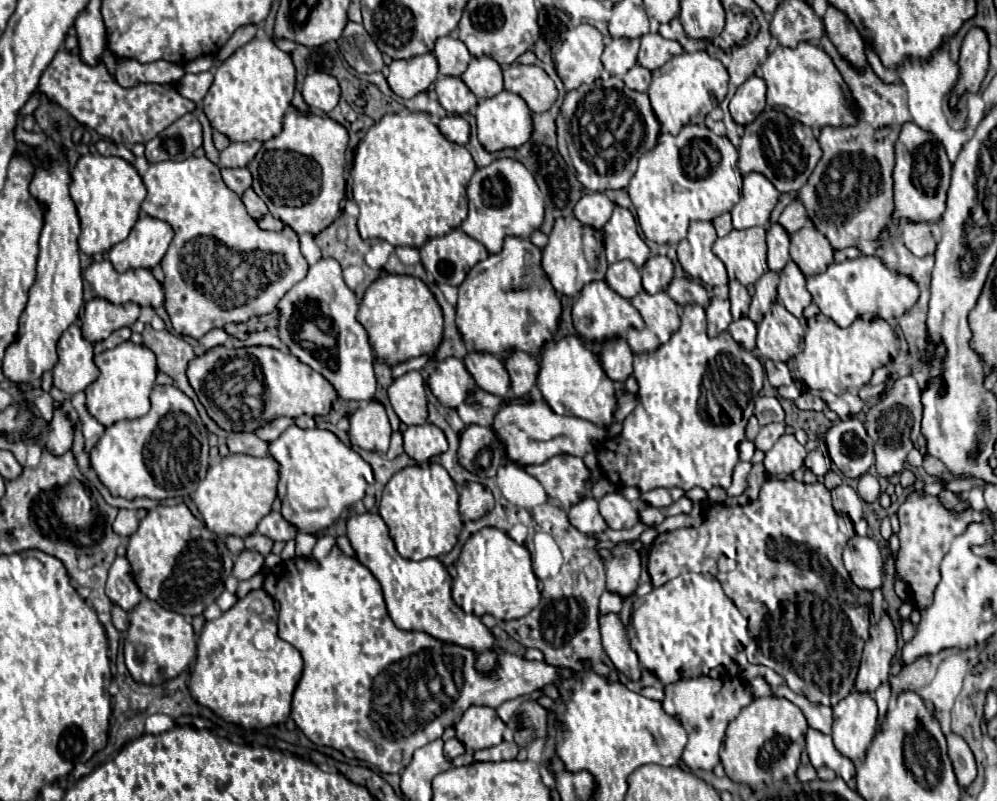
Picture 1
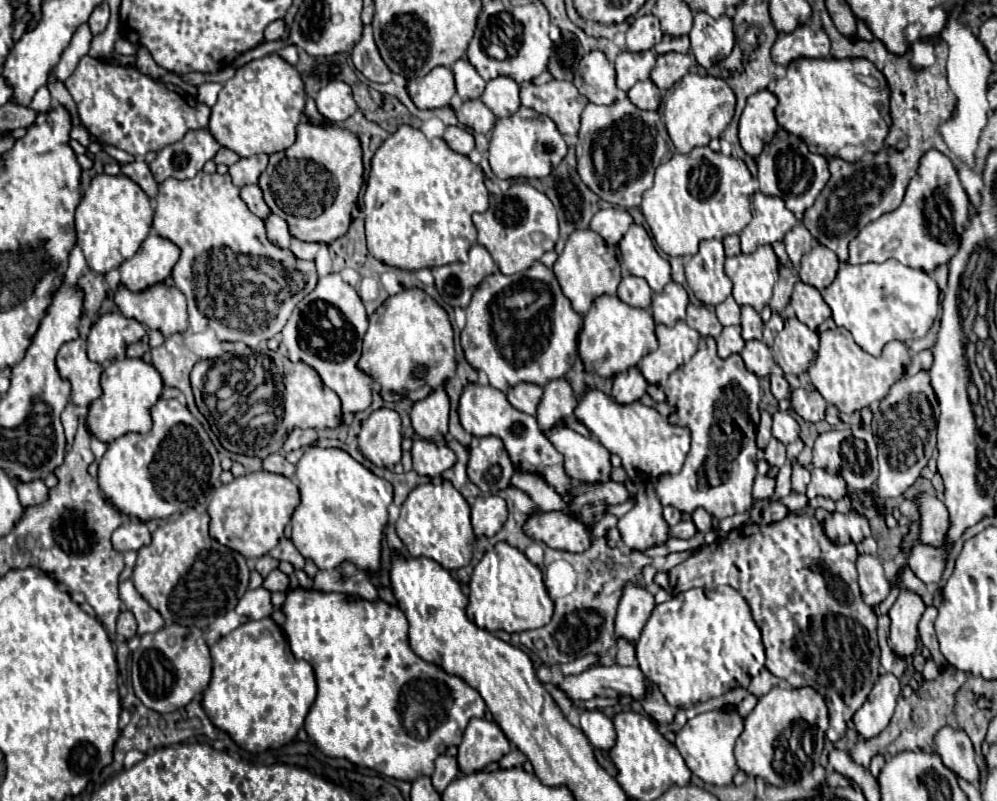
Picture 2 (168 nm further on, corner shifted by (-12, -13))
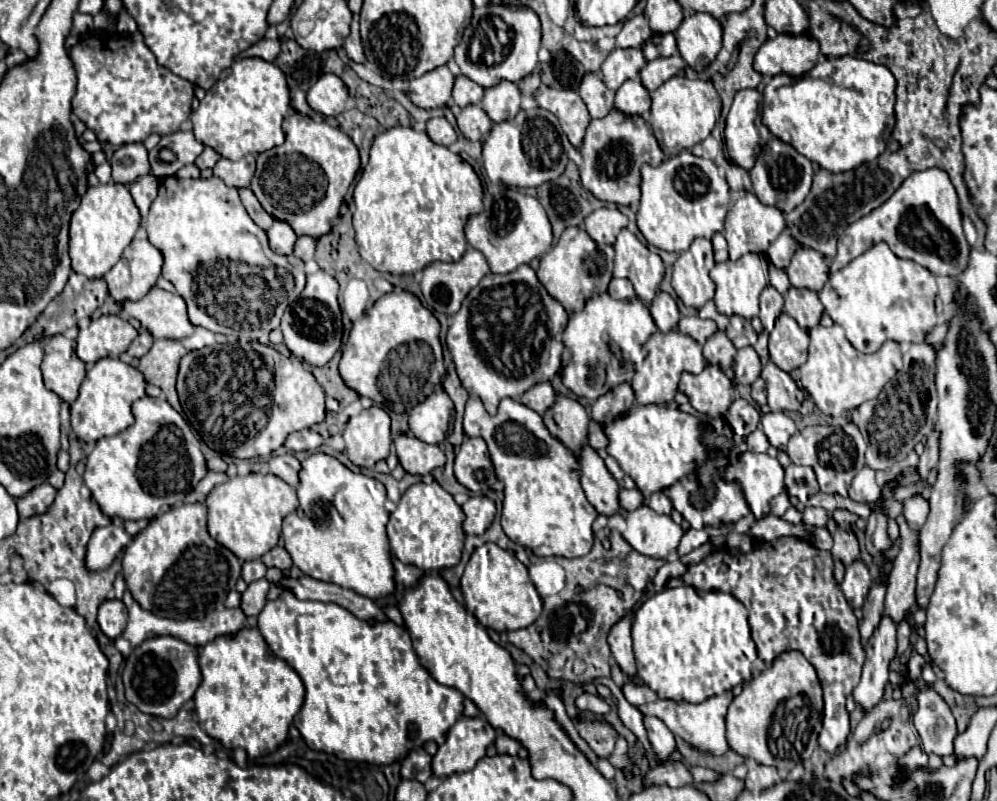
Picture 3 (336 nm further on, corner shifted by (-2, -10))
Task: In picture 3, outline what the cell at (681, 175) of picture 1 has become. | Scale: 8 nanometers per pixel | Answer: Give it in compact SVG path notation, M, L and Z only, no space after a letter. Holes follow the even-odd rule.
M691 152L667 158L661 166L641 168L641 206L637 226L645 240L659 250L685 252L695 238L711 238L725 224L729 210L729 186L713 160L697 158Z

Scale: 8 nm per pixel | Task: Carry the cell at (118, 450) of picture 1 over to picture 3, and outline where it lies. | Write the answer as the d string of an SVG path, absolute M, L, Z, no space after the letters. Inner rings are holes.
M143 396L133 402L131 412L135 416L133 426L97 442L87 458L83 482L109 518L151 520L161 506L181 502L207 474L207 464L189 424L163 396Z

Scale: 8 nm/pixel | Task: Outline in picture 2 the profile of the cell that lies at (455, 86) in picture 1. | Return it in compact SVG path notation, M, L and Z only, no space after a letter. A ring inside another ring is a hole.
M469 99L463 101L461 109L457 109L457 119L465 127L477 131L477 133L489 133L495 123L495 115L483 105L481 99Z

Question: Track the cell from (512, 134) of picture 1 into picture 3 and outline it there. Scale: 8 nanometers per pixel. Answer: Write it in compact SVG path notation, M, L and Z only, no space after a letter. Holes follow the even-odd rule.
M519 112L513 120L505 120L493 126L489 138L483 142L483 162L485 162L485 170L487 176L491 178L491 182L499 182L505 186L517 186L517 188L529 188L529 186L541 186L545 182L557 180L563 170L565 170L565 162L557 162L555 168L533 168L529 158L523 152L523 136L521 136L521 126L527 120L525 112Z

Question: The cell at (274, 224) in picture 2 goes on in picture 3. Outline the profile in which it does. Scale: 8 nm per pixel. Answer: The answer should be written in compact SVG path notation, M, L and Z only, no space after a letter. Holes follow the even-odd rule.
M275 220L275 224L267 230L267 236L269 236L269 246L271 246L273 252L283 254L283 256L293 254L293 246L297 242L297 234L293 232L293 228L287 222Z

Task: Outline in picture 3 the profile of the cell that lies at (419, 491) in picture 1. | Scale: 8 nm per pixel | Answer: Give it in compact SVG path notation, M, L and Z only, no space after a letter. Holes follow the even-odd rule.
M437 482L413 484L401 496L397 510L389 516L387 536L391 550L403 564L413 564L425 572L453 568L461 560L465 540L465 532L461 528L463 520L463 510L455 504L453 496L445 492Z

